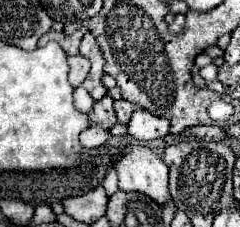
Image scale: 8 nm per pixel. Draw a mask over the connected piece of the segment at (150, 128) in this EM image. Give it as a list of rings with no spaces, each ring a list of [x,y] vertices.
[[[138,110],[128,122],[128,136],[134,140],[156,140],[164,138],[168,134],[168,128],[170,122],[166,118],[154,116],[148,110]]]

